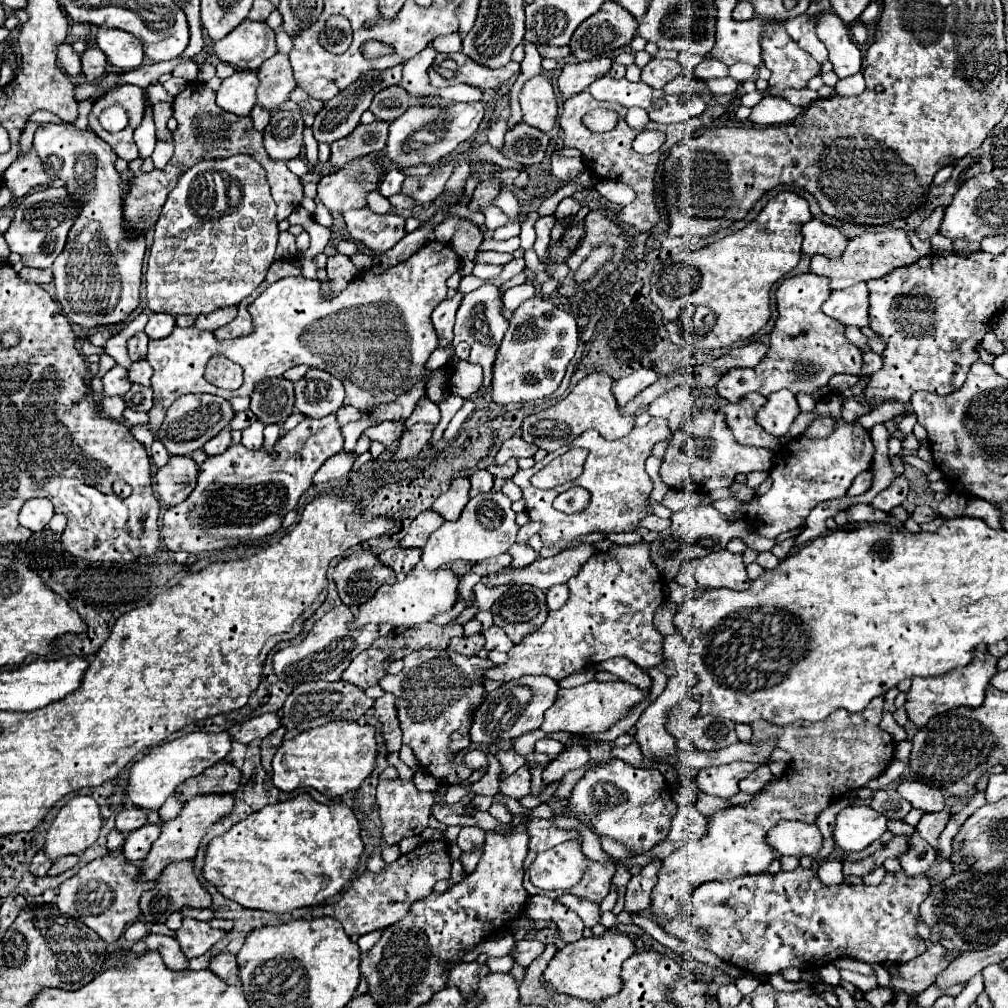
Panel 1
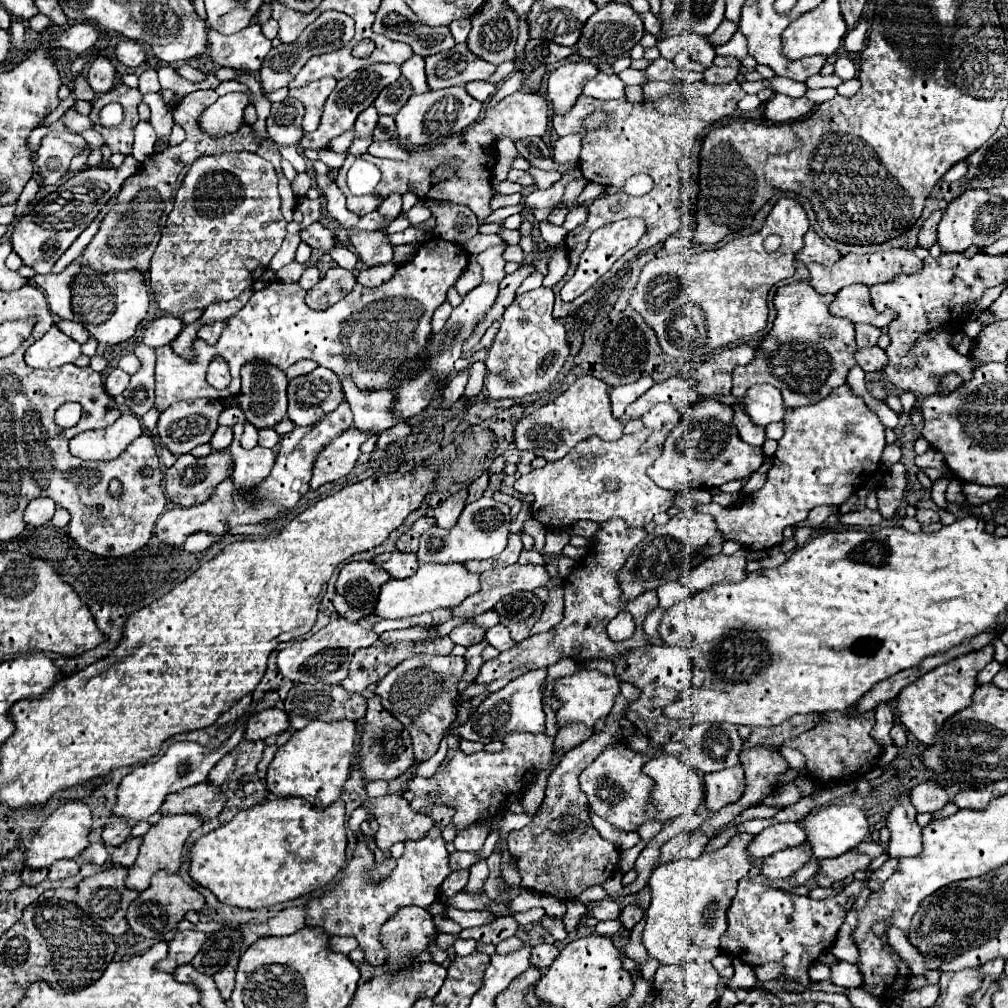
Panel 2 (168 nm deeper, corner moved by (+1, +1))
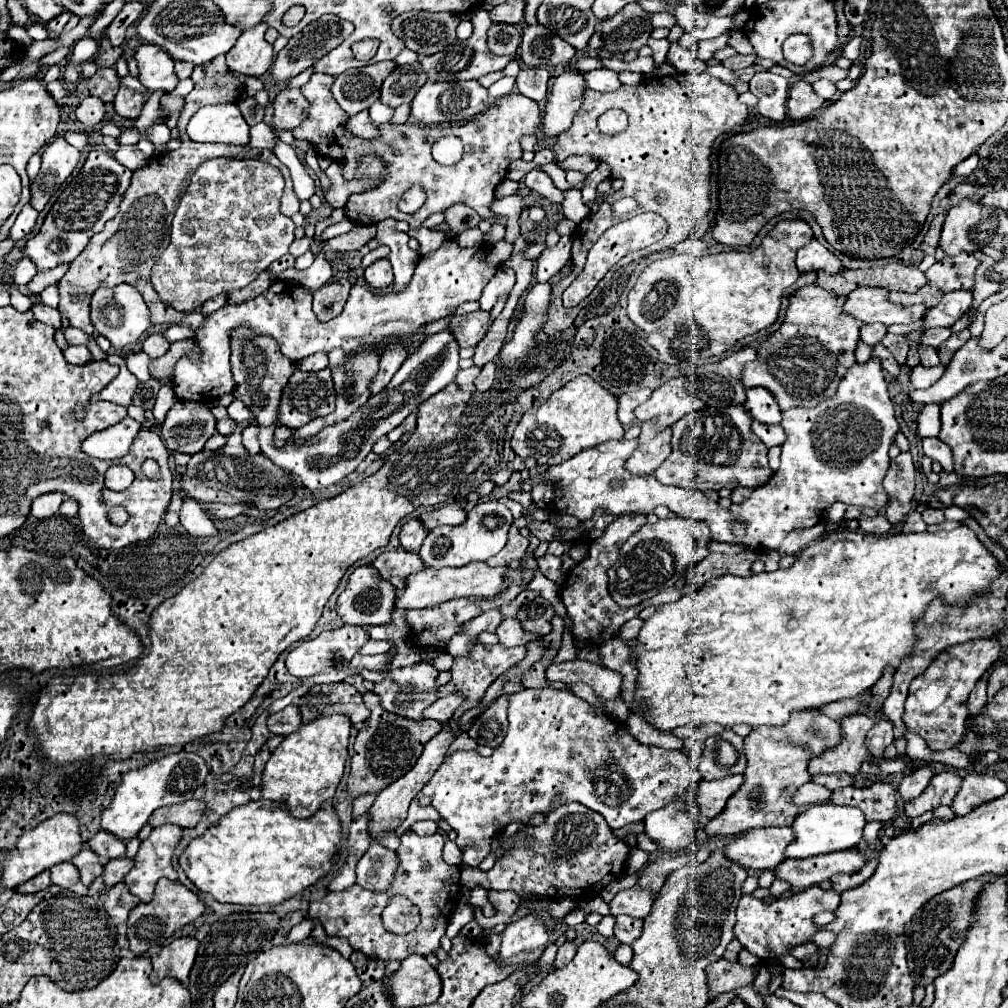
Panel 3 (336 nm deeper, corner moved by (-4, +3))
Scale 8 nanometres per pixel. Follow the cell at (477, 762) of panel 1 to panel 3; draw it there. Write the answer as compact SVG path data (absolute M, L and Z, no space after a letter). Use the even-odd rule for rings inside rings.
M541 688L513 694L509 728L511 736L505 736L493 756L485 758L477 750L457 750L445 758L421 790L423 796L431 796L431 806L457 832L455 844L463 850L463 862L467 866L479 866L491 850L491 838L503 832L509 822L521 820L527 824L535 812L547 814L555 802L583 802L583 806L599 812L611 828L621 828L643 822L649 812L665 806L673 794L684 794L689 786L701 780L699 770L681 750L639 744L621 722L593 714L589 704L573 692Z

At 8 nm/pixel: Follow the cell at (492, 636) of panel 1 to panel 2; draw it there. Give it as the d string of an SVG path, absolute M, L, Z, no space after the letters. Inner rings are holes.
M496 624L496 626L492 626L488 632L486 632L486 640L488 640L488 644L492 644L496 650L510 650L516 642L510 638L510 632L508 632L508 628L506 626L502 626L502 624Z

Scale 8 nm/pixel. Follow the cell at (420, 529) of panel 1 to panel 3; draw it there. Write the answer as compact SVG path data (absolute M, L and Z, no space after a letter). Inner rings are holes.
M413 518L407 524L403 524L399 540L401 540L401 546L407 552L419 552L419 548L421 548L421 544L423 544L423 540L425 540L427 534L429 534L429 530L423 526L423 522L417 520L417 518Z

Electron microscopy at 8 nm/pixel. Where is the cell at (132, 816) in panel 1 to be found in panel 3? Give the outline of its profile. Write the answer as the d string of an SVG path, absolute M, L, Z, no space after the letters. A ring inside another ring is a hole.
M99 830L89 842L89 848L95 850L101 858L121 858L125 854L125 842L117 838L115 834L105 834L105 830Z

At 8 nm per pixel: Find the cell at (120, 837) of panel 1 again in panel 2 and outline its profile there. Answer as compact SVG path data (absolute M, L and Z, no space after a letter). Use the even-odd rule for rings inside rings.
M98 842L98 844L90 844L80 856L80 862L88 862L88 864L98 864L98 866L104 866L106 862L108 862L108 850L106 850L106 846L102 844L102 842Z

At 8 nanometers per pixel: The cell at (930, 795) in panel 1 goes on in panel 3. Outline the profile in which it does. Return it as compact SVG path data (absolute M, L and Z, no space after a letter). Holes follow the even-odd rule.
M941 772L935 774L929 782L929 786L921 792L919 798L915 798L913 802L905 804L905 814L909 818L915 818L927 810L933 810L937 806L951 806L955 794L961 788L961 776L955 772Z

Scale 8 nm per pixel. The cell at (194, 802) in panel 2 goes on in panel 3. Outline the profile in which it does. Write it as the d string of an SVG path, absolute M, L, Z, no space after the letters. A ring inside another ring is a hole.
M191 798L187 802L181 804L173 804L173 806L163 806L161 810L155 810L153 818L149 818L149 824L161 826L161 824L177 824L183 828L193 828L201 822L201 818L205 816L205 802Z

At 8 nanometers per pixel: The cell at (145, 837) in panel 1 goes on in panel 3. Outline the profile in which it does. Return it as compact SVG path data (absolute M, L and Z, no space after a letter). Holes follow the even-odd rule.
M113 858L105 864L105 870L103 870L103 880L105 880L105 886L113 886L117 882L121 882L125 878L125 874L133 868L135 860L133 858Z

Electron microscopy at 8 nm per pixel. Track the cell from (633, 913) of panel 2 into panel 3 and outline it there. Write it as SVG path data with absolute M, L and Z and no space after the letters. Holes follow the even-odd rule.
M617 916L615 918L615 938L621 944L631 944L635 938L639 938L643 920L641 918L631 918L631 916Z

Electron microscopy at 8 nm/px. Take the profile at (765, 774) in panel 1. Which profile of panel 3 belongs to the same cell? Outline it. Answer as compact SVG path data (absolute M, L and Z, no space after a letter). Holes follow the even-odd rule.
M815 710L793 712L789 722L779 728L759 726L745 738L745 782L727 802L727 808L719 816L707 822L705 834L709 838L733 838L745 830L761 826L791 826L799 808L791 804L793 792L811 780L807 772L809 758L821 754L825 748L831 748L841 738L841 726L837 720L831 720Z

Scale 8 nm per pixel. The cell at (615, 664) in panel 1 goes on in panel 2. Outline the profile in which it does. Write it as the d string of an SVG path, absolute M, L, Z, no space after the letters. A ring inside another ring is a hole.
M626 682L620 684L620 694L608 716L606 728L602 732L594 732L586 742L568 750L562 756L558 766L548 776L546 798L540 806L540 814L536 814L526 828L510 832L508 850L512 856L516 856L516 864L522 876L522 888L554 896L558 900L574 900L580 892L590 886L604 884L616 872L618 850L613 844L602 839L592 827L592 820L588 820L588 800L578 786L578 776L608 744L622 738L618 718L624 716L628 704L632 704L632 700L636 700L638 696L640 690L636 686Z

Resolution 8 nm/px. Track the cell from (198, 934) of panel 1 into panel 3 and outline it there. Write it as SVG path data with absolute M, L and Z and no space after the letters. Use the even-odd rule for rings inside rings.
M177 938L171 944L163 946L157 954L153 954L153 972L151 978L153 982L159 982L165 976L177 978L185 982L189 978L189 970L195 962L197 956L197 938Z

